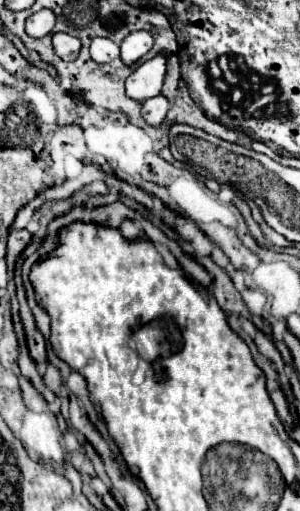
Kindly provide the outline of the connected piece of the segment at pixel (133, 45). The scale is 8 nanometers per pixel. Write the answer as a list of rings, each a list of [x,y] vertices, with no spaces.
[[[133,31],[129,33],[123,43],[121,43],[121,61],[125,65],[135,63],[137,59],[141,59],[143,55],[149,53],[153,45],[153,37],[149,31]]]

